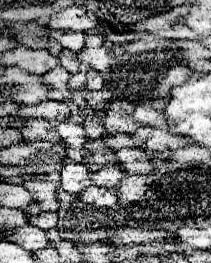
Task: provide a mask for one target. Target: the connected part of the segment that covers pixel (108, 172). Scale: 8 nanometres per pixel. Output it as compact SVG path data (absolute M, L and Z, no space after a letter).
M116 163L116 165L104 165L100 171L94 173L92 181L94 185L100 185L100 187L116 187L128 173Z

